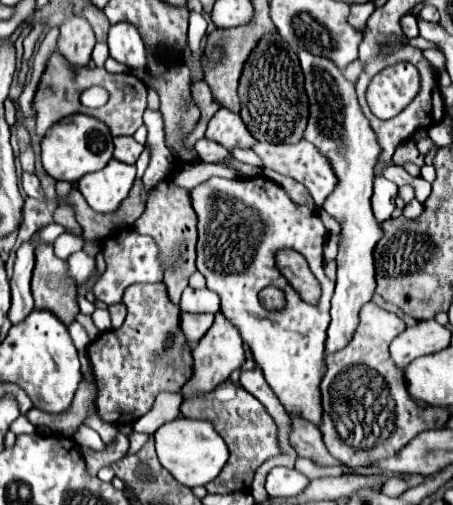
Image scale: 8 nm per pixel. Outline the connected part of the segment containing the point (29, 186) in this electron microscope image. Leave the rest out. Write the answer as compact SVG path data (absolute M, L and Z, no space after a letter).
M21 173L21 187L27 193L27 197L35 197L35 199L43 199L43 189L39 185L37 175L33 173Z

